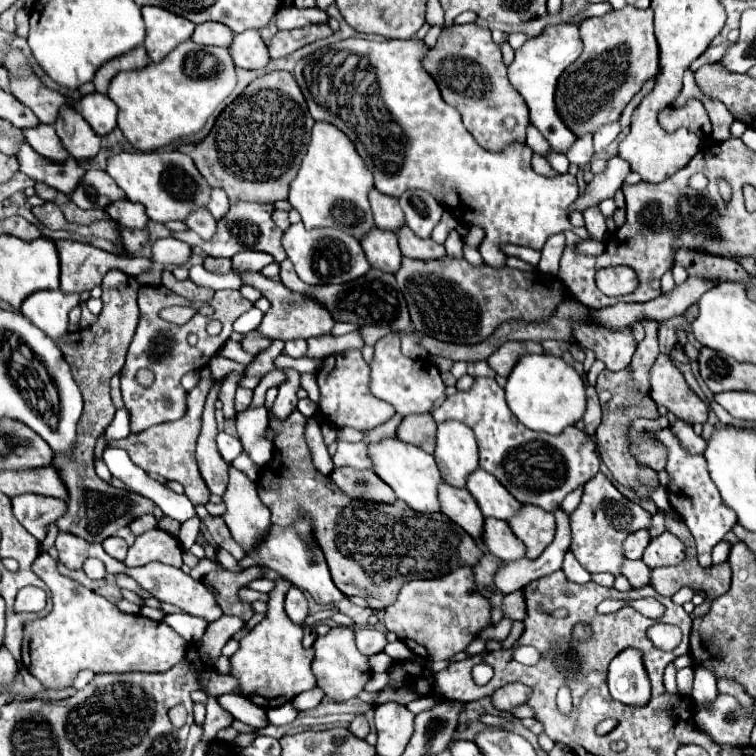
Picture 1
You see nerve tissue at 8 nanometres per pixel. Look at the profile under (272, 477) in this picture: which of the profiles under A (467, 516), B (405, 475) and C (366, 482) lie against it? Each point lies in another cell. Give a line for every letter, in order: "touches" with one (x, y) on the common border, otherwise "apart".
A: touches (460, 526)
B: touches (414, 509)
C: touches (358, 497)

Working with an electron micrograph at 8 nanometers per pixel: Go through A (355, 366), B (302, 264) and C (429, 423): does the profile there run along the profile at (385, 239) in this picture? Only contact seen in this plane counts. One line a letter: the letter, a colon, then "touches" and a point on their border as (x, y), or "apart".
A: apart
B: touches (364, 254)
C: apart

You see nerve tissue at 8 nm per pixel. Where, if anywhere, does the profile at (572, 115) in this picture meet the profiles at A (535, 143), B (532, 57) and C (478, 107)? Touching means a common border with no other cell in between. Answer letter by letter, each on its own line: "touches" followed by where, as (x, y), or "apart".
A: apart
B: touches (557, 82)
C: apart

